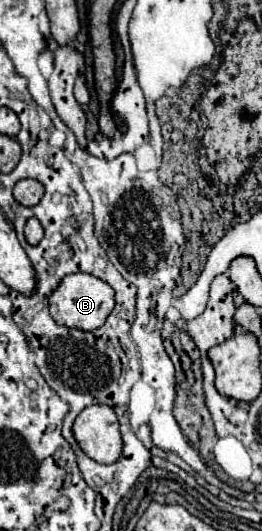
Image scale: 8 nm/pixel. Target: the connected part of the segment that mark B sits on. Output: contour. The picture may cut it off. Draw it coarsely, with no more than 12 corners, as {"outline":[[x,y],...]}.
{"outline":[[84,272],[64,276],[50,294],[54,322],[100,328],[114,290]]}

